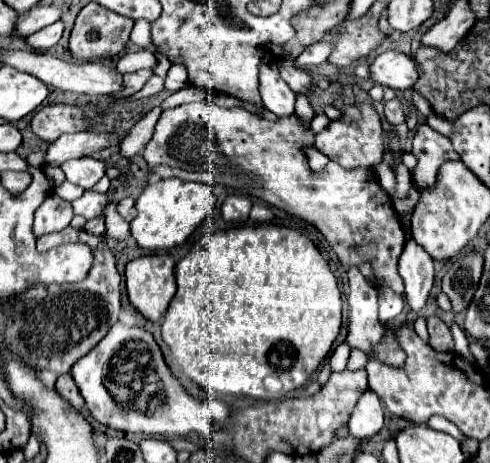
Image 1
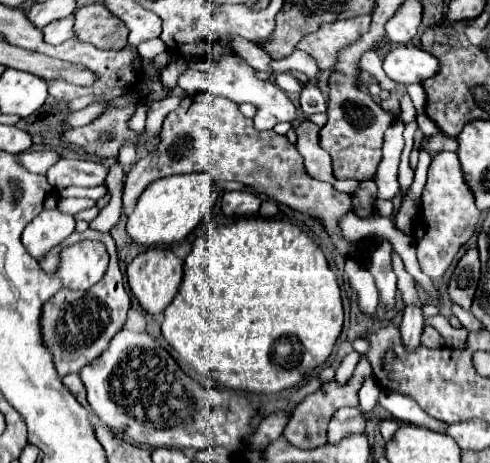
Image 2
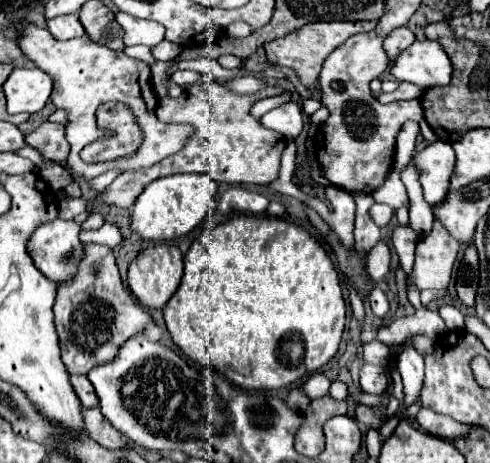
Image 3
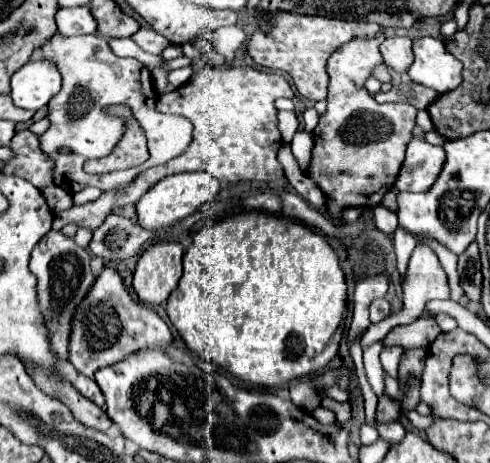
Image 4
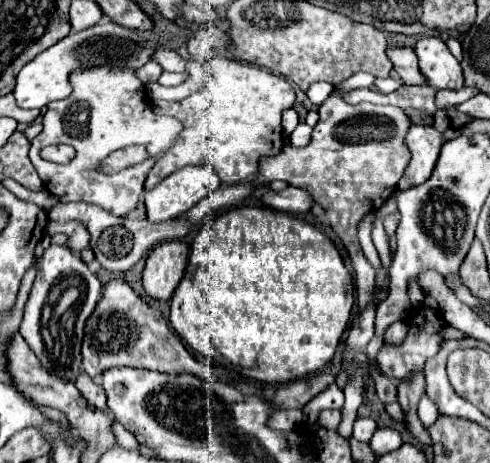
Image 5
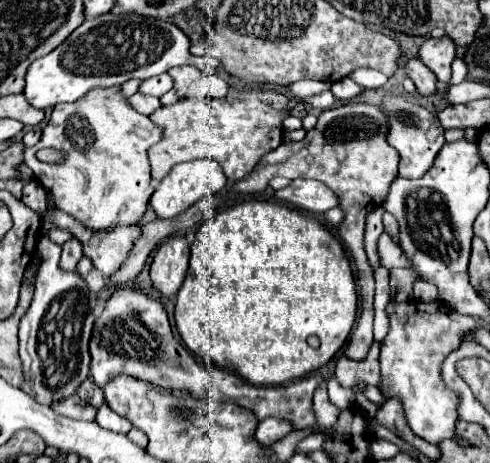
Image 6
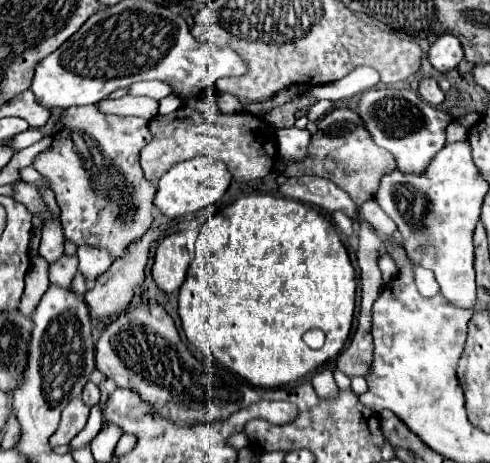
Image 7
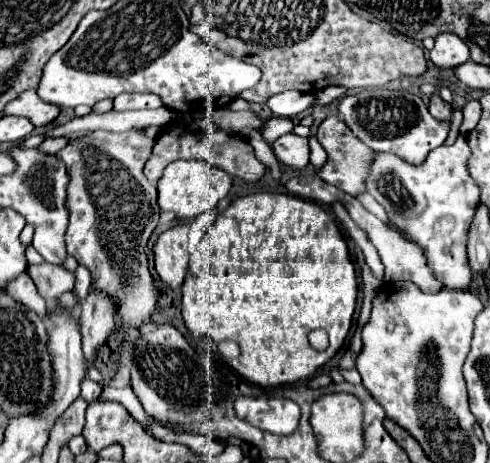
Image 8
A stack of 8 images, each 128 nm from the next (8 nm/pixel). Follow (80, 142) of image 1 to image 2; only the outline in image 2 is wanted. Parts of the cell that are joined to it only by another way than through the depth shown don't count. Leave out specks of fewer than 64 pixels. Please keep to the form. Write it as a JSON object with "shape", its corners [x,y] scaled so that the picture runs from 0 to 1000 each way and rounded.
{"shape":[[[49,328],[37,337],[41,354],[65,376],[94,376],[94,367],[118,346],[114,328]]]}

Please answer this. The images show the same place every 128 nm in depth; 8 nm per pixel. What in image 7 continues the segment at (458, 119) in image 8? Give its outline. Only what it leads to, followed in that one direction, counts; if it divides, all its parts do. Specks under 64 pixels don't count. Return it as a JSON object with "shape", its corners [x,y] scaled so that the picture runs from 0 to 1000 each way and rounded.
{"shape":[[[922,263],[922,268],[914,272],[914,281],[910,281],[910,289],[914,289],[914,307],[922,307],[922,302],[951,302],[951,298],[955,298],[951,285],[955,285],[955,281],[951,281],[947,272]]]}

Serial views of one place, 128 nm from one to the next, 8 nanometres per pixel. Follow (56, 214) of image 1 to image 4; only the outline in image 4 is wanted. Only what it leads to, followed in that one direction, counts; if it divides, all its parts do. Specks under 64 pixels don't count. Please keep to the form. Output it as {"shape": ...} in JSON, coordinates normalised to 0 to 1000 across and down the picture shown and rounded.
{"shape":[[[102,497],[69,536],[61,557],[61,583],[78,600],[78,648],[82,674],[90,683],[90,704],[98,708],[98,730],[106,760],[122,782],[139,778],[139,739],[147,717],[147,674],[155,674],[155,657],[171,648],[180,622],[196,609],[196,596],[184,583],[184,544],[151,527],[151,514],[135,514],[127,501]]]}

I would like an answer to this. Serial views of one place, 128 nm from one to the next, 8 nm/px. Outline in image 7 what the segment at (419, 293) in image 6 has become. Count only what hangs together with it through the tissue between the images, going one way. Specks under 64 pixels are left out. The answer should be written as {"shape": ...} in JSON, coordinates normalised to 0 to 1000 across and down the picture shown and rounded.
{"shape":[[[845,575],[845,609],[849,609],[849,618],[853,618],[853,631],[857,631],[861,639],[869,639],[869,644],[890,639],[894,626],[898,626],[886,592],[882,592],[878,583],[861,579],[861,575]]]}

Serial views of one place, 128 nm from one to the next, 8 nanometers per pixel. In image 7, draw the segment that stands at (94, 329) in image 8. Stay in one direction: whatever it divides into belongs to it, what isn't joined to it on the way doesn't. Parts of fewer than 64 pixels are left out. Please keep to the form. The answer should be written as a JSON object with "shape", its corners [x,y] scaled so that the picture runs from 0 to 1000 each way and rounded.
{"shape":[[[355,479],[335,484],[327,497],[302,497],[278,527],[269,527],[261,536],[261,544],[257,544],[253,557],[237,562],[220,579],[220,587],[212,587],[208,596],[200,596],[192,622],[184,631],[176,631],[176,639],[171,639],[171,652],[180,657],[180,674],[188,683],[188,700],[192,704],[200,704],[204,695],[224,695],[224,691],[241,687],[261,665],[261,657],[269,652],[269,639],[273,639],[273,622],[294,609],[294,579],[298,579],[298,566],[302,566],[306,527],[331,505],[331,497],[343,497],[351,488],[355,488]]]}

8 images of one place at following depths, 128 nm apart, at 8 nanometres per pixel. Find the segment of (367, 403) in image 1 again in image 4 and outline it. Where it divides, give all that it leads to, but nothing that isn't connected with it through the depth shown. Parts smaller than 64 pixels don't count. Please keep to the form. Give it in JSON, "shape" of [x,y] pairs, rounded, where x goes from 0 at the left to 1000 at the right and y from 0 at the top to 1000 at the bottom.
{"shape":[[[780,739],[759,743],[751,756],[743,756],[743,795],[751,808],[751,821],[767,847],[767,855],[784,851],[784,799],[776,786],[776,756],[780,756]]]}

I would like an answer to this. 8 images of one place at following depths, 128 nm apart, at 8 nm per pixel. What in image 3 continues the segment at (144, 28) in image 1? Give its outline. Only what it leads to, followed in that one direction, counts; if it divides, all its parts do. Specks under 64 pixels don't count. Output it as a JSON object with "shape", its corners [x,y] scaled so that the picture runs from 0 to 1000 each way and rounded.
{"shape":[[[335,86],[335,91],[327,91],[322,99],[310,104],[310,117],[314,117],[322,130],[335,130],[335,134],[347,134],[347,130],[363,125],[367,112],[371,112],[367,95],[351,95],[351,91],[343,91],[343,86]]]}

